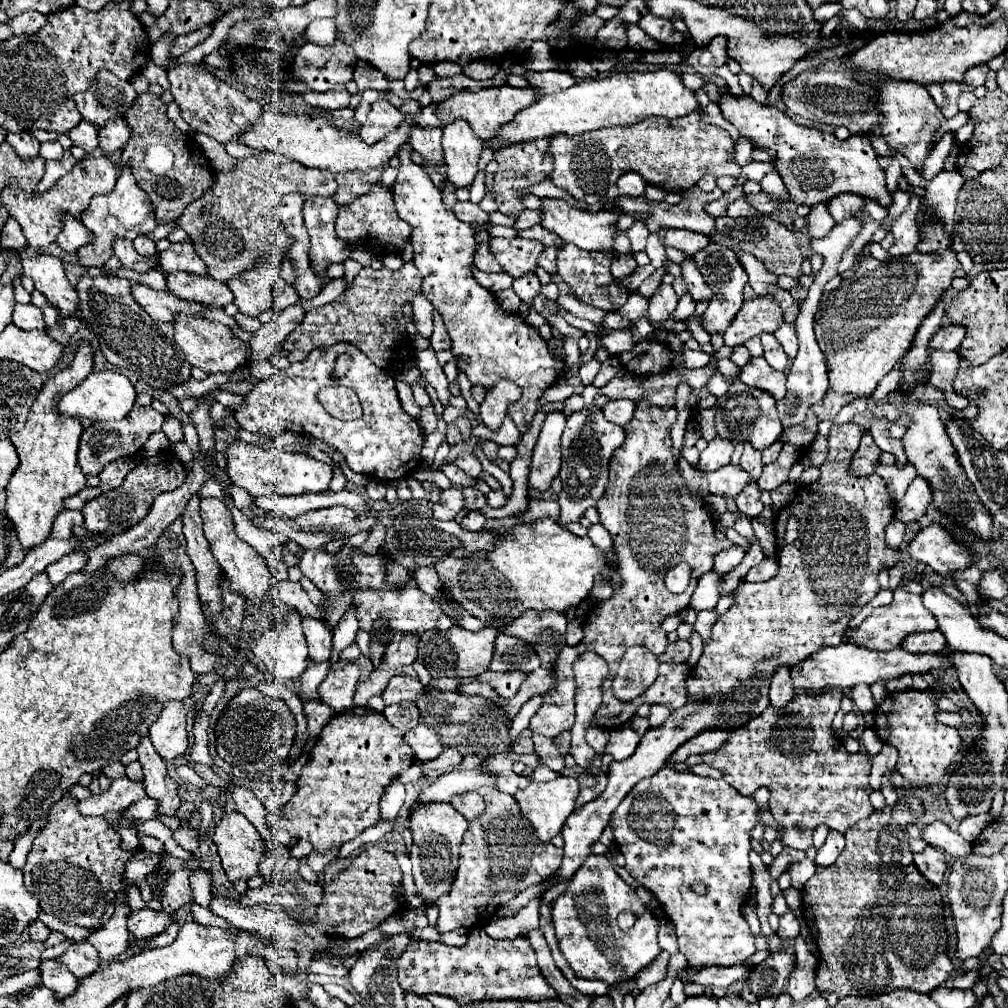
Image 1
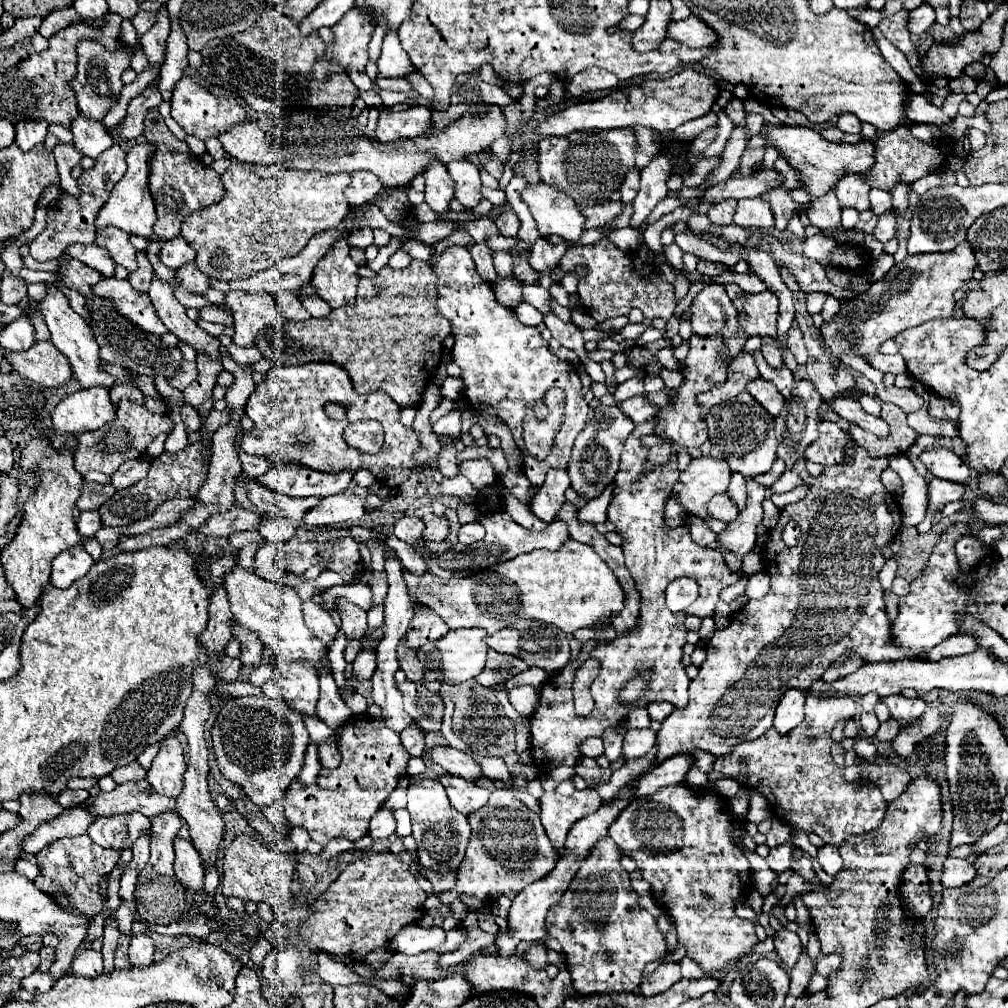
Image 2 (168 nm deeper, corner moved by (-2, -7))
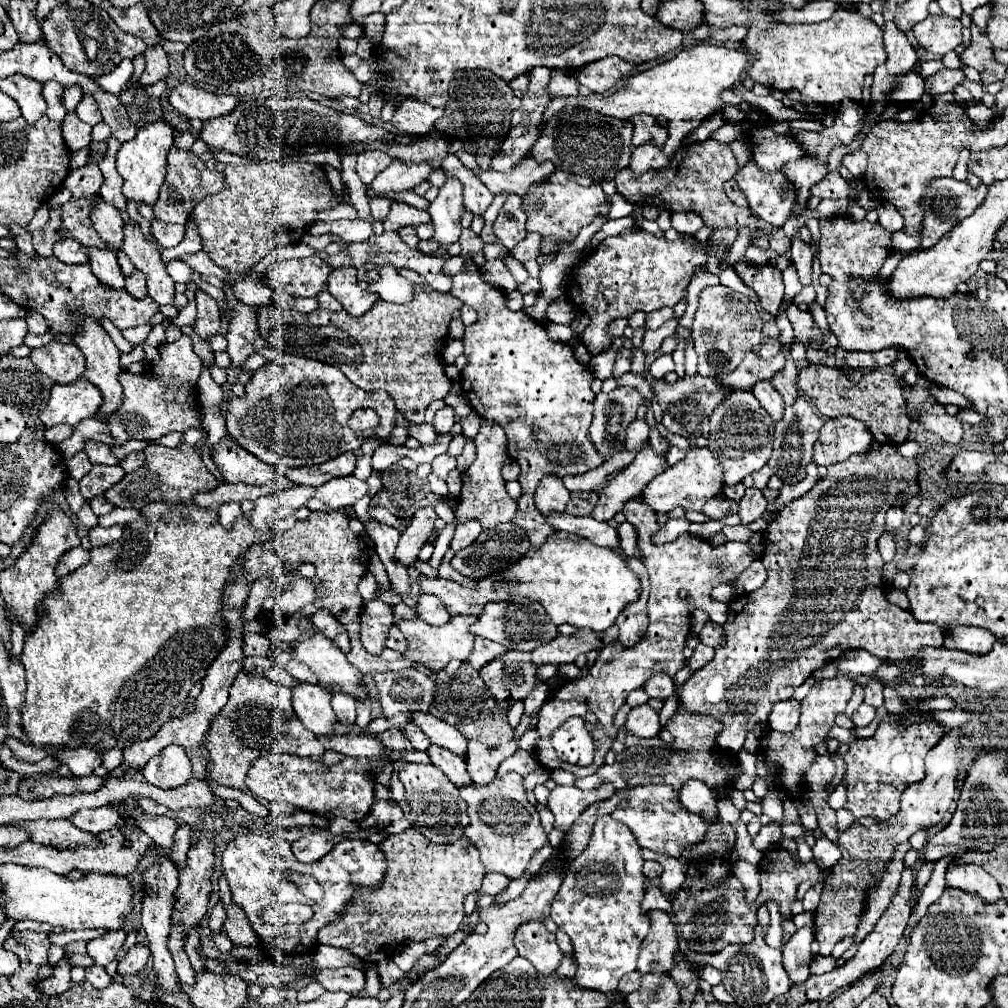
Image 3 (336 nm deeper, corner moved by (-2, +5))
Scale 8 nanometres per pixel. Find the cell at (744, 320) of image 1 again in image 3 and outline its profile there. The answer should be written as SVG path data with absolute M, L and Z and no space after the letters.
M740 260L734 264L738 276L760 296L760 304L766 312L776 314L784 296L782 272L770 264L754 264Z

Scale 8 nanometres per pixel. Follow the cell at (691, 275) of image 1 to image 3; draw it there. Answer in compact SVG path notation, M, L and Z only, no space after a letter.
M722 284L710 286L700 294L700 306L692 326L694 348L698 352L698 374L718 376L730 374L740 366L746 352L756 350L762 342L762 320L754 304L740 292L734 292Z

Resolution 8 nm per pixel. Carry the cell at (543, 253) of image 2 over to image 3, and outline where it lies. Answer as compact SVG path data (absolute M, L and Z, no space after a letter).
M528 234L514 250L512 250L512 256L518 260L518 262L526 262L530 258L536 258L540 254L540 236L538 234Z

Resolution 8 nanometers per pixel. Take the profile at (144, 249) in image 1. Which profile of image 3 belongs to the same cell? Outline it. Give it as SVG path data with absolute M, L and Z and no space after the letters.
M136 270L130 278L126 278L126 292L128 292L132 298L136 298L136 300L140 300L140 298L146 296L146 280L144 280L142 272Z

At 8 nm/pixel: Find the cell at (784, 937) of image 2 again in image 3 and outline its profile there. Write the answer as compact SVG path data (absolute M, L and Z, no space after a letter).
M800 928L784 946L784 968L790 976L790 986L798 986L808 980L810 976L810 962L812 962L812 952L810 944L814 940L814 930L812 928Z

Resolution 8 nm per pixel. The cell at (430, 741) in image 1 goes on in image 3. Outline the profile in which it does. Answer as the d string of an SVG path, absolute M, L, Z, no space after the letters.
M468 740L466 764L470 768L472 782L490 784L496 776L500 762L512 756L518 748L520 748L518 742L508 742L508 746L502 746L502 748L490 748L486 744L480 744L478 740Z

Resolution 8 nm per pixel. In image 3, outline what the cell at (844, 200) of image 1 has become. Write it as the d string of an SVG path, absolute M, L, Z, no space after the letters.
M854 150L850 154L844 156L844 166L852 172L854 178L862 178L862 172L866 168L866 152L862 150Z

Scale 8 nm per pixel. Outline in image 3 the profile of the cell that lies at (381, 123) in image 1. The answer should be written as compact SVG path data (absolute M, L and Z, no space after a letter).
M404 100L392 118L392 126L398 132L406 132L410 136L424 136L434 130L434 122L444 114L444 108L434 108L426 102Z

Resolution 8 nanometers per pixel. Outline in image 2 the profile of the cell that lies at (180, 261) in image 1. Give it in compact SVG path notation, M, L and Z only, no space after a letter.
M182 236L166 240L160 250L160 260L172 270L178 270L182 264L190 264L196 260L196 252L186 244Z

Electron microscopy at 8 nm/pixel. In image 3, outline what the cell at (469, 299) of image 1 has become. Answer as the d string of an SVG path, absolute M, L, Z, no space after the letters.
M468 262L452 280L450 292L478 312L478 320L464 332L468 366L460 386L472 408L482 418L498 422L508 436L508 454L520 466L518 482L522 486L514 522L526 530L532 548L538 548L557 532L534 506L534 492L542 476L564 478L604 464L588 434L594 416L594 392L590 390L594 376L576 360L568 344L552 342L546 330L522 310L508 310L504 294L482 280L478 266Z

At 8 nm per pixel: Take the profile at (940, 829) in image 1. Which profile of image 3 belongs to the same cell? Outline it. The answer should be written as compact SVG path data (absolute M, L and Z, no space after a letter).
M976 864L948 866L946 884L950 888L958 888L968 894L980 896L984 904L994 904L994 902L1002 900L1002 892L1000 892L996 878L992 878L988 872L984 872Z

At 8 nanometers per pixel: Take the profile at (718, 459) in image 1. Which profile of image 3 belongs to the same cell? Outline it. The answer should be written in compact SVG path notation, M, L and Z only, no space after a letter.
M690 448L684 460L676 462L674 466L666 468L662 474L650 480L650 484L642 492L642 500L654 512L668 512L678 506L684 510L702 510L704 502L710 500L722 486L722 466L714 458L714 454L708 448Z

